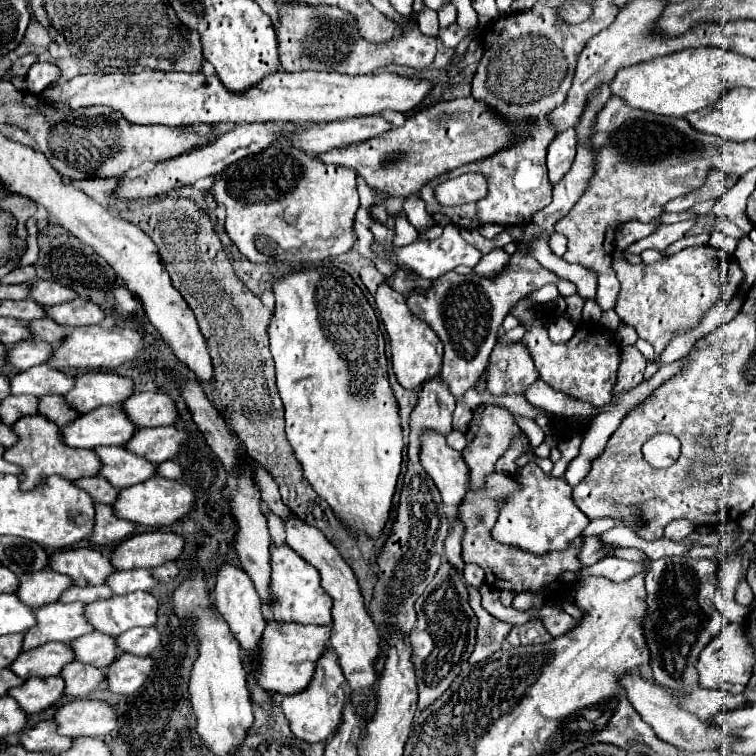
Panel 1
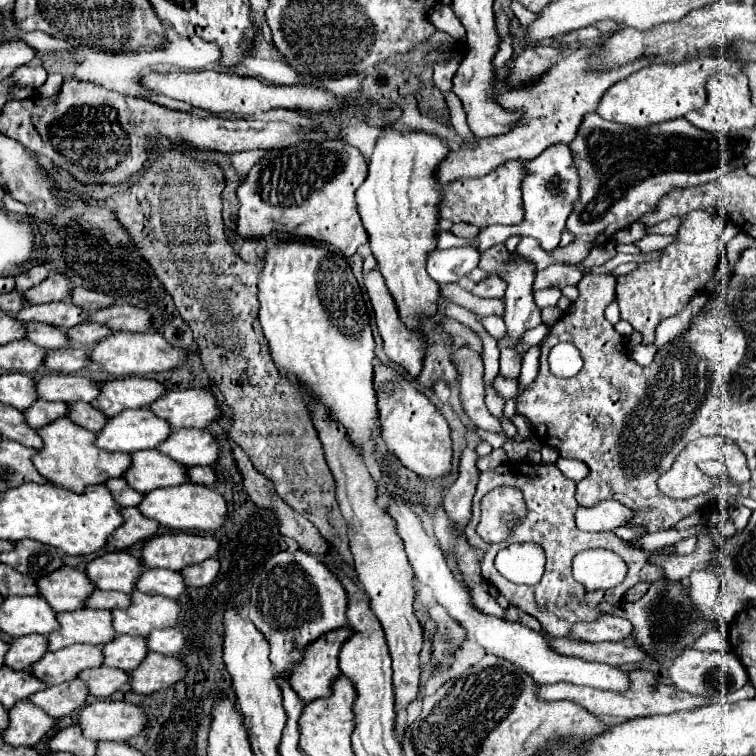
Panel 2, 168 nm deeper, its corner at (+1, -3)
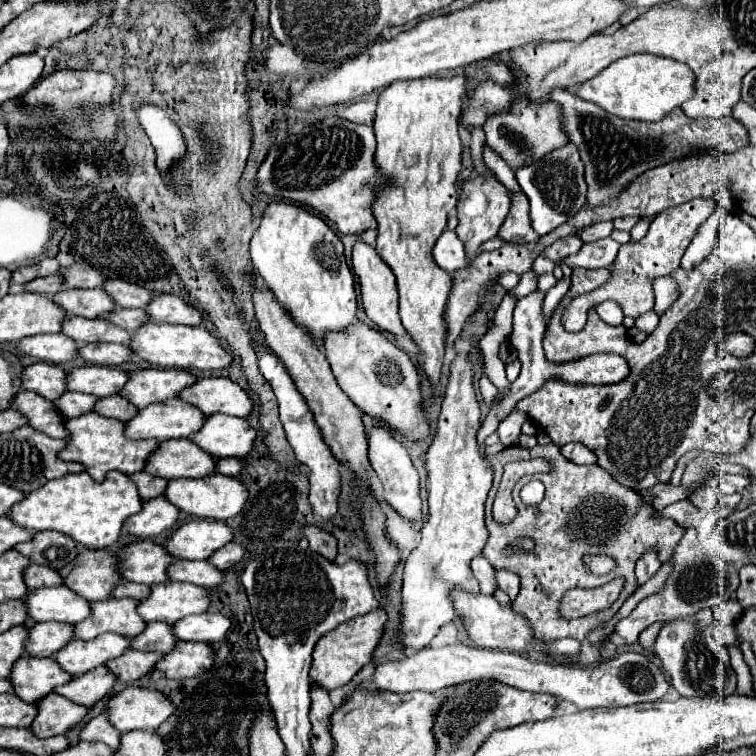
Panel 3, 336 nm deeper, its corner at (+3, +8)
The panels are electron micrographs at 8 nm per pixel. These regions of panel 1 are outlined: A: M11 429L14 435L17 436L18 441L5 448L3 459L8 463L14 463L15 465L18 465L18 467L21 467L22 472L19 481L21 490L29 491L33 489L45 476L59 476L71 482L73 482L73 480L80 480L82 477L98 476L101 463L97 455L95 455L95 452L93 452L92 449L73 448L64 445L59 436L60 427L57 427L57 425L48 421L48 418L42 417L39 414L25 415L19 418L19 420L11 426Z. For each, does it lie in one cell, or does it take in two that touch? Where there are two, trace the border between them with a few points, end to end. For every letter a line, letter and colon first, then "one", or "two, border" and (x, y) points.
A: one

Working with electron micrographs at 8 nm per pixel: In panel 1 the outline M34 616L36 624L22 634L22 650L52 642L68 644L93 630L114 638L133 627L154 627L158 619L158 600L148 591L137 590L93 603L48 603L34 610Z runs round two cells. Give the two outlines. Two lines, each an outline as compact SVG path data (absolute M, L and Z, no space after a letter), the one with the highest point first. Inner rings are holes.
M148 591L85 603L84 616L93 630L118 637L133 627L154 627L158 619L158 600Z
M48 603L34 610L36 624L22 634L22 650L60 642L68 644L76 637L93 632L84 616L85 603Z

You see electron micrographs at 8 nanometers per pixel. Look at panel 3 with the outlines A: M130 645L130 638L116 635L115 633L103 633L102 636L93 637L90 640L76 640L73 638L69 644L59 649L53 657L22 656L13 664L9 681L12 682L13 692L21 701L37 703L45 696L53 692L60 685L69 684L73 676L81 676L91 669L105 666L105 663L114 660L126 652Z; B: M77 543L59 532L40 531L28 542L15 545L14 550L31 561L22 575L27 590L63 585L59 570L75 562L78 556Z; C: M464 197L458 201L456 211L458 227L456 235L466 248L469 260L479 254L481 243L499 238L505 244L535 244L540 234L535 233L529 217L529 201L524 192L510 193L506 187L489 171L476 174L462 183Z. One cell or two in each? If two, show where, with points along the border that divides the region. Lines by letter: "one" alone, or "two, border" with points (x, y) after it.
A: two, border (52, 658), (62, 669), (73, 675)
B: two, border (31, 564), (43, 564), (58, 570)
C: two, border (511, 193), (509, 195), (511, 201), (510, 208), (500, 225), (496, 234), (497, 237)

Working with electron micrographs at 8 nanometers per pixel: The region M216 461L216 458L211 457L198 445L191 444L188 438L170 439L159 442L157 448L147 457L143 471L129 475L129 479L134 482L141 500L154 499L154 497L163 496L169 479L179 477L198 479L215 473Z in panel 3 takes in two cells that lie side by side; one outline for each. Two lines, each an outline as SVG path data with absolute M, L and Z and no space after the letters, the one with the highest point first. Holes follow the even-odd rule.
M188 438L161 441L150 452L143 472L164 479L207 477L215 473L217 459L211 457Z
M143 471L129 475L129 479L134 482L141 500L154 499L154 497L163 496L166 484L168 484L168 479L156 477L149 473L144 473Z

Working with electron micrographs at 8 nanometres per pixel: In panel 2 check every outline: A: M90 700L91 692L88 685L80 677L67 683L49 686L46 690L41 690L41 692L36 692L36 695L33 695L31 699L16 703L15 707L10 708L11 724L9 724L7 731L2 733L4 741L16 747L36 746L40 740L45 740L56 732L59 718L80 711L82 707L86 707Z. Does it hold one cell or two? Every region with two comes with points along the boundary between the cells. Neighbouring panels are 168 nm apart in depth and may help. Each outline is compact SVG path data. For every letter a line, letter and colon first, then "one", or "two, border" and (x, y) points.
A: two, border (28, 700), (43, 709), (57, 719)

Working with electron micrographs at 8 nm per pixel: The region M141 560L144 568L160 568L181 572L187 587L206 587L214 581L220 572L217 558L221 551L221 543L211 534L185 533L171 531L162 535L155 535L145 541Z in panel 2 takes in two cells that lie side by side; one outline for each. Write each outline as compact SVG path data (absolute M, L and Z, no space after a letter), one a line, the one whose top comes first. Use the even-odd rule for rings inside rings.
M171 531L145 541L141 551L144 568L181 572L186 567L217 557L221 551L221 543L211 534Z
M212 557L200 564L184 568L181 574L184 581L187 581L187 587L206 587L219 575L220 568L218 558Z

